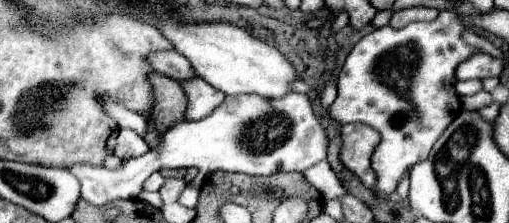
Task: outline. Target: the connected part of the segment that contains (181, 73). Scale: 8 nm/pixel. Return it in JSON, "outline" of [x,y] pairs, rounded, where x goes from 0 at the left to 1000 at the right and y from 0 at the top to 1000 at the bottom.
{"outline":[[[308,229],[308,238],[293,238],[289,256],[293,291],[301,300],[301,318],[320,327],[336,354],[360,363],[379,345],[379,309],[371,291],[371,274],[363,256],[356,256],[348,229]]]}

